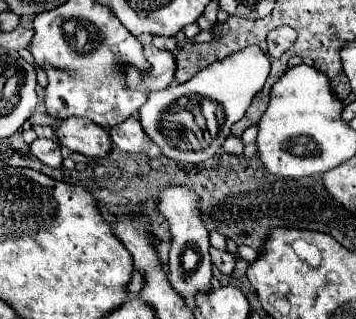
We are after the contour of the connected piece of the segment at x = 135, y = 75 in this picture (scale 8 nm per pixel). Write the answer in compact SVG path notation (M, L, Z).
M144 45L146 61L150 63L148 71L140 67L124 65L124 83L130 91L160 91L166 89L174 81L174 55L168 51L160 51L154 45Z

